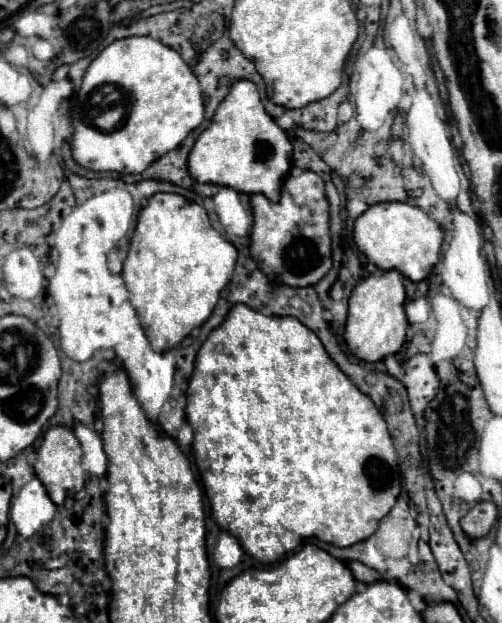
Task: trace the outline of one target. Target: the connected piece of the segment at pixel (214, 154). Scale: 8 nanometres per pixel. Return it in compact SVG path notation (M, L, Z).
M236 81L218 105L212 123L204 129L188 155L188 171L198 183L226 185L240 193L262 193L272 203L280 199L280 185L290 171L292 143L276 121L264 111L252 81Z

